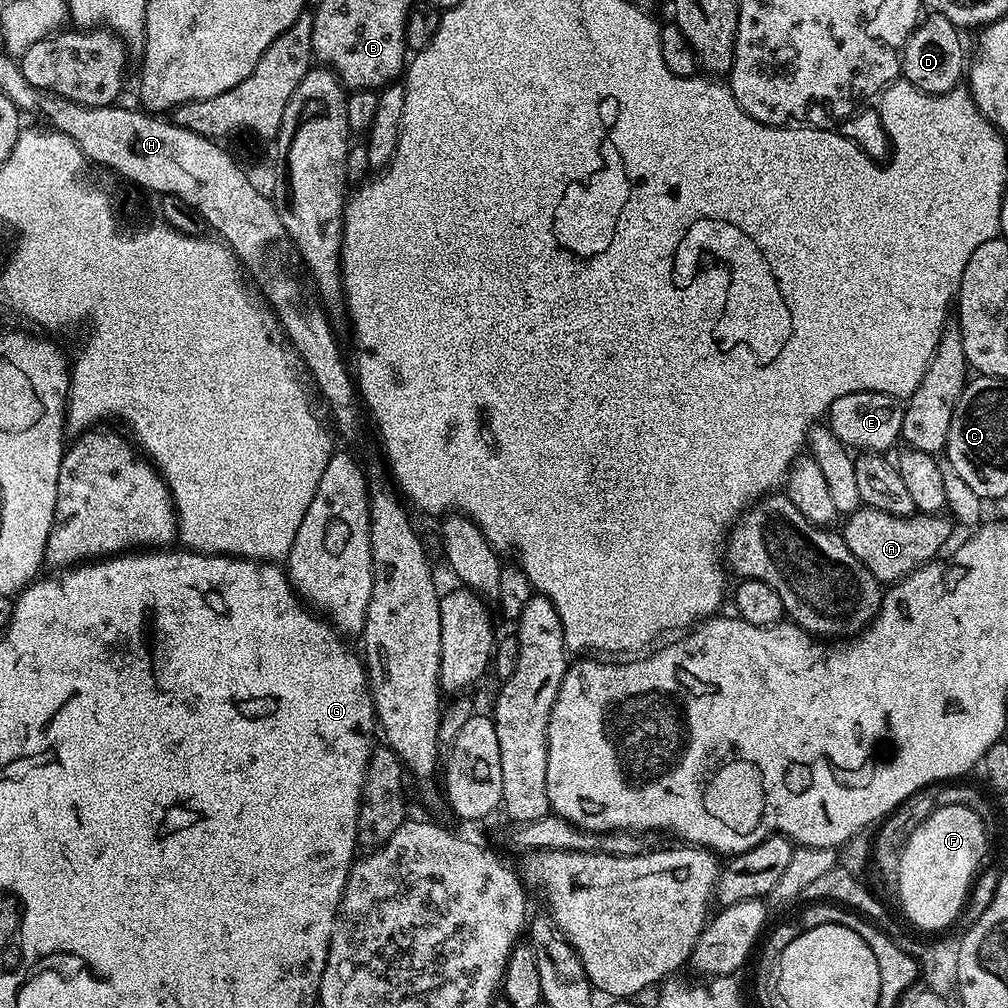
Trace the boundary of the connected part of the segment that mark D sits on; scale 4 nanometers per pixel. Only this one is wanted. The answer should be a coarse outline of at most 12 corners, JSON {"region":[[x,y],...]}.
{"region":[[928,14],[900,49],[918,90],[953,92],[966,72],[961,29]]}

